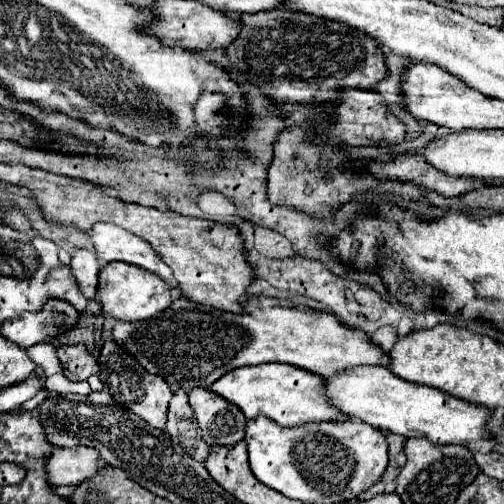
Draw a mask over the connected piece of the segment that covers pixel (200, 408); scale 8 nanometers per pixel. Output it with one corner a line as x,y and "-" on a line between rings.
204,387
192,389
188,397
208,445
232,445
244,439
248,419
234,403
212,395
212,389

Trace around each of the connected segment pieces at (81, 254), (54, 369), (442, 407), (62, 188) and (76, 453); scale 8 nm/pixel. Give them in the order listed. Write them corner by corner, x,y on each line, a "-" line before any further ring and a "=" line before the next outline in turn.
78,251
72,255
72,273
84,293
84,297
94,299
96,297
96,287
98,287
98,275
100,275
100,261
96,253
92,251
=
38,343
26,349
28,357
36,363
38,371
44,375
54,375
54,373
64,373
64,367
60,367
60,361
56,359
56,347
50,343
=
388,367
348,369
342,375
326,379
326,387
332,405
378,429
388,429
404,437
424,437
436,445
470,445
492,439
488,427
484,427
488,423
488,409
464,403
464,399
456,399
454,395
444,395
444,391
436,391
434,387
408,383
392,375
=
14,163
14,171
10,171
10,177
2,175
2,179
18,187
32,189
44,215
54,223
74,225
82,231
88,231
98,221
110,221
146,239
172,269
182,295
192,299
194,303
224,311
240,311
240,303
250,297
248,287
256,281
256,275
252,275
252,263
248,263
248,253
244,251
240,229
232,223
188,217
172,209
160,211
156,207
130,203
120,197
108,195
102,187
90,181
50,173
44,169
32,169
20,163
=
58,447
48,459
48,477
52,485
76,485
96,475
104,467
100,453
94,447

